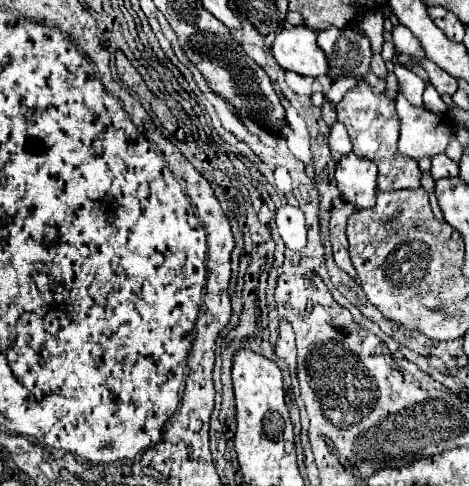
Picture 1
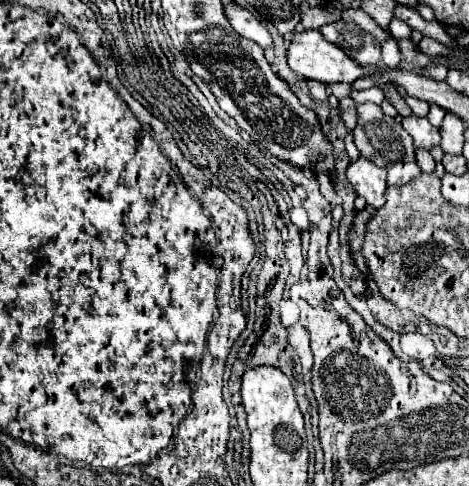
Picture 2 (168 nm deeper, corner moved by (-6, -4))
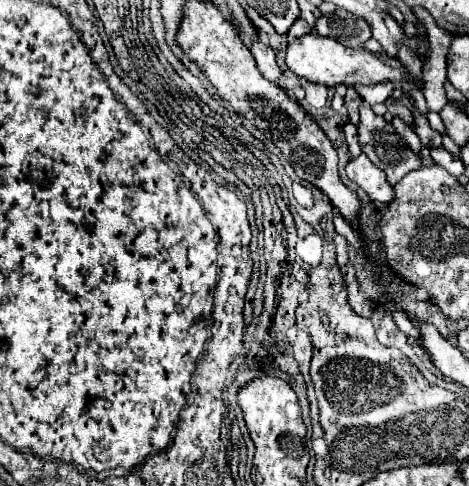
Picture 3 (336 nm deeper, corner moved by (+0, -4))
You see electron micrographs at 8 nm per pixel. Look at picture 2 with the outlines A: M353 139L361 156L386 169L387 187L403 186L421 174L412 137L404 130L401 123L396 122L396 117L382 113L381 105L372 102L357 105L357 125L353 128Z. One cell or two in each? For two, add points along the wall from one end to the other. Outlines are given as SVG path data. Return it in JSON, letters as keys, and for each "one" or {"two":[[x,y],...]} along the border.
{"A":"one"}

